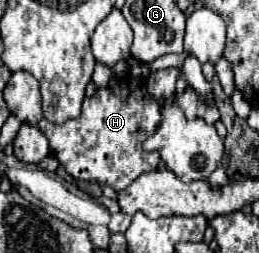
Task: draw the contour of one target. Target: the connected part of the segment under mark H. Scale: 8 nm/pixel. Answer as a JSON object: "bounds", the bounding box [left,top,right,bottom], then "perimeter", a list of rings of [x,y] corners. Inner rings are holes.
{"bounds":[38,76,220,192],"perimeter":[[[126,76],[118,80],[114,86],[96,88],[94,96],[86,96],[82,102],[82,114],[74,120],[68,120],[64,124],[52,124],[50,120],[40,120],[38,128],[44,132],[44,136],[50,140],[52,154],[58,158],[58,162],[66,168],[66,172],[74,180],[94,182],[100,186],[110,186],[116,192],[124,190],[136,176],[144,172],[154,172],[160,154],[158,152],[144,152],[142,142],[156,132],[156,128],[162,124],[162,110],[160,106],[176,102],[188,120],[202,118],[208,124],[214,124],[220,120],[218,108],[214,100],[204,102],[200,94],[188,86],[184,92],[174,92],[170,98],[152,98],[146,88],[146,78],[134,78]]]}

